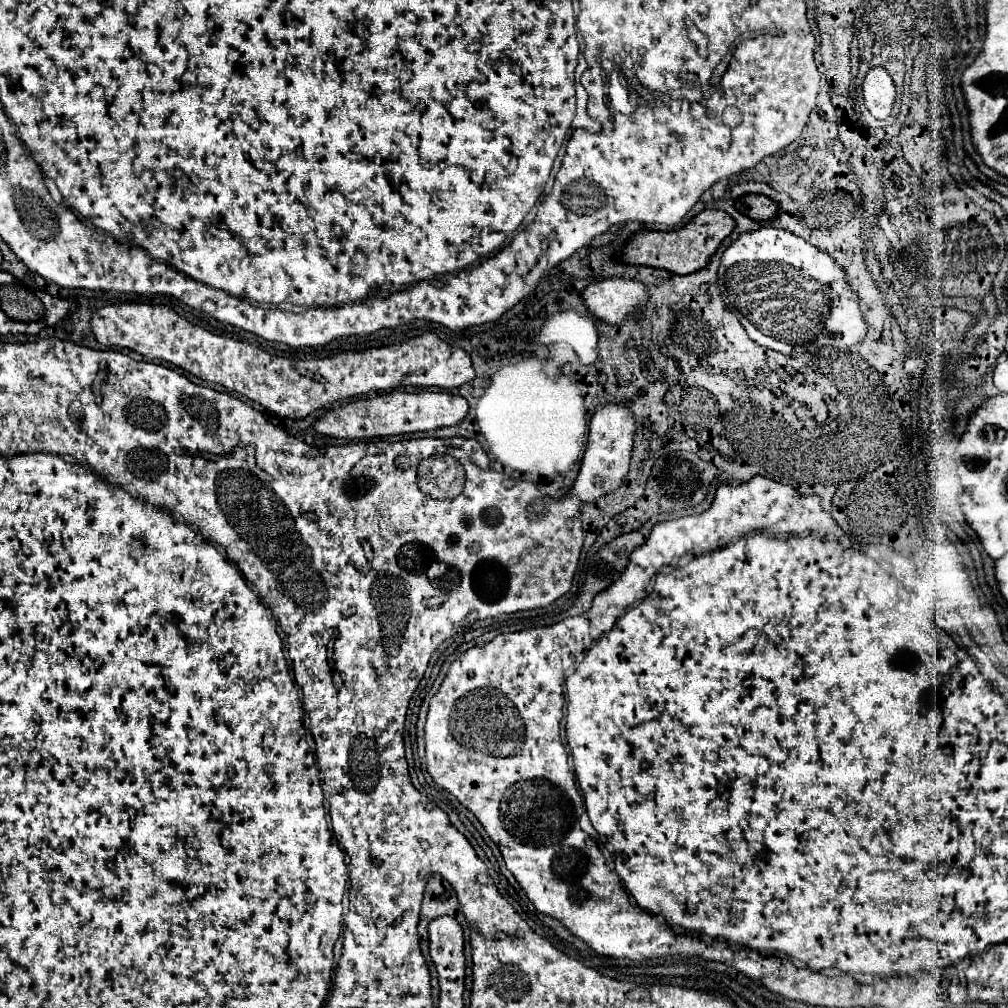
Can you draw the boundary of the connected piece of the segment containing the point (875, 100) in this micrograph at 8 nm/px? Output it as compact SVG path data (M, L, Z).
M875 66L865 74L865 80L861 84L861 94L863 94L863 102L867 110L875 118L879 120L889 118L893 102L895 102L893 88L895 88L893 80L885 68Z

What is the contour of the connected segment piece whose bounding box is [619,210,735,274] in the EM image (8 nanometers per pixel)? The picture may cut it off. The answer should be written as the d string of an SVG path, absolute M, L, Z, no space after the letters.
M703 210L699 212L691 222L687 222L683 228L669 230L669 232L649 232L639 230L635 232L627 244L619 250L619 260L627 262L631 266L653 266L663 268L673 274L691 274L707 266L713 252L719 248L721 240L731 234L735 228L735 220L721 210Z

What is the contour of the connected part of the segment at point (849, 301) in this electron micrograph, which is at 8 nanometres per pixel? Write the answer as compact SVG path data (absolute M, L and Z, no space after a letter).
M761 226L759 230L743 232L721 256L719 266L719 290L723 296L725 306L737 316L737 320L747 330L749 338L757 344L793 356L799 352L799 346L823 346L817 342L821 336L823 324L827 324L829 346L851 346L859 344L865 338L867 324L857 306L857 294L845 282L843 270L833 262L833 258L803 238L787 232L777 230L773 226Z

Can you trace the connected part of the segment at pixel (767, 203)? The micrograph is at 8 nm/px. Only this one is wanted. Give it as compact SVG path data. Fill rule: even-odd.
M745 194L745 196L739 196L735 200L735 208L741 214L753 218L755 222L767 222L767 220L775 218L777 212L779 212L777 202L773 202L767 196L761 196L761 194Z

